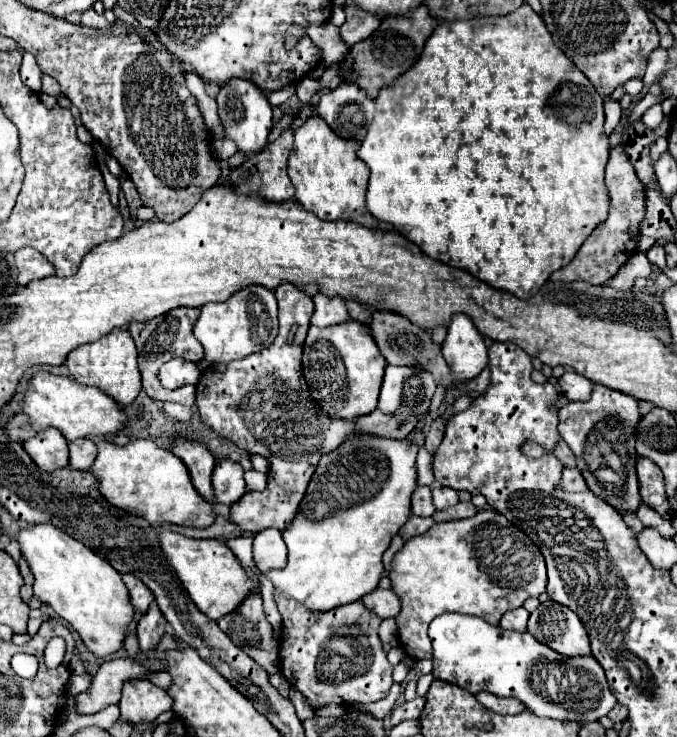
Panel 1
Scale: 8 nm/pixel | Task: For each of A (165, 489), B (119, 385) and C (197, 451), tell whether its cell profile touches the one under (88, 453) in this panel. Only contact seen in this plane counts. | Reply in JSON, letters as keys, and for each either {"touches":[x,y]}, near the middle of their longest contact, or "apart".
{"A":{"touches":[95,456]},"B":"apart","C":"apart"}

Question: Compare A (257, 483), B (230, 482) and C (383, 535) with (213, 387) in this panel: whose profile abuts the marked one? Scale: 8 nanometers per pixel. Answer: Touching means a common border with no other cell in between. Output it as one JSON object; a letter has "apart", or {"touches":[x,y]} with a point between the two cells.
{"A":{"touches":[261,490]},"B":{"touches":[239,498]},"C":{"touches":[310,479]}}

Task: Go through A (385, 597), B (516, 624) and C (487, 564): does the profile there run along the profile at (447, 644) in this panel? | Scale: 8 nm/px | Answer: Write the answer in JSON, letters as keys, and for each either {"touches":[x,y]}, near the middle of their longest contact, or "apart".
{"A":"apart","B":{"touches":[511,629]},"C":{"touches":[457,613]}}

